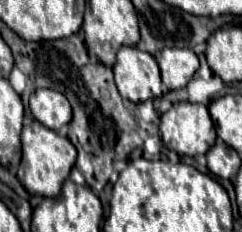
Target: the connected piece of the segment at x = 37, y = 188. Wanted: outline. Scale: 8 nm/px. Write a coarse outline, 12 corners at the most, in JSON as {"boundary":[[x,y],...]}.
{"boundary":[[41,122],[21,133],[29,194],[57,196],[77,152]]}

